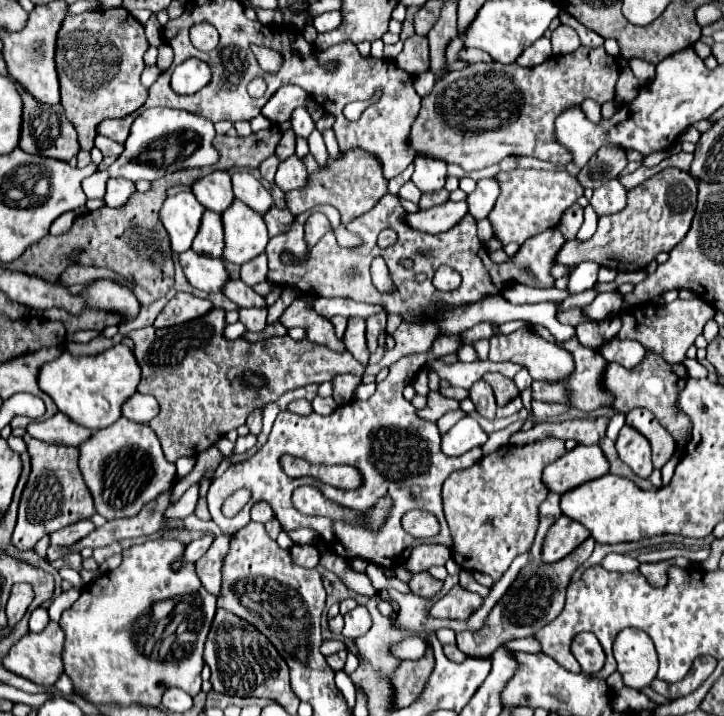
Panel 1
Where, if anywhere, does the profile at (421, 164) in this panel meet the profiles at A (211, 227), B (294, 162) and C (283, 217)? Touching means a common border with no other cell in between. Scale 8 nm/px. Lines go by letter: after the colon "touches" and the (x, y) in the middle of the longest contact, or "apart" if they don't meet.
A: apart
B: apart
C: apart

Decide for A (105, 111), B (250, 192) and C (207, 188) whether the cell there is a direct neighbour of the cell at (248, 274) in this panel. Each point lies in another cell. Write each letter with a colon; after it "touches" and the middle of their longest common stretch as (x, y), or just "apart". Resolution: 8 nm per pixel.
A: apart
B: apart
C: apart

